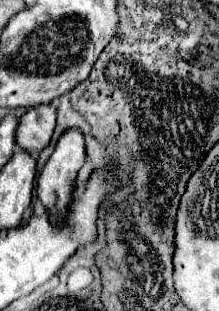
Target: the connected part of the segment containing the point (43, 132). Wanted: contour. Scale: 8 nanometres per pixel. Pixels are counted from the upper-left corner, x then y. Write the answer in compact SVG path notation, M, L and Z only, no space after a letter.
M40 104L28 108L28 112L20 118L16 128L16 144L32 156L38 156L52 138L56 126L56 108L50 104Z

